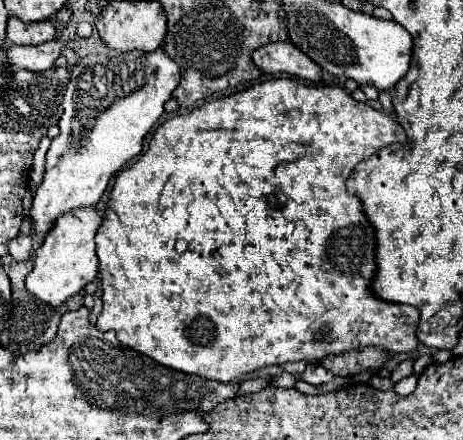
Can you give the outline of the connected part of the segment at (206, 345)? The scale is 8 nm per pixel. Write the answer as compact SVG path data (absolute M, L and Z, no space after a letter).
M279 78L255 84L243 92L205 102L197 110L173 116L153 134L149 150L139 160L121 170L115 178L113 192L105 208L105 220L97 230L97 258L103 288L103 312L97 318L101 332L115 330L117 340L155 362L185 372L197 374L215 382L231 382L239 376L271 364L285 362L319 362L325 354L357 350L359 346L381 346L391 354L409 354L417 348L415 326L419 322L419 310L413 306L397 306L381 302L371 292L375 276L375 236L373 226L365 220L359 198L345 190L345 182L351 170L377 150L395 142L405 142L405 130L391 116L373 110L369 104L361 104L351 98L339 86L305 86L293 78Z

